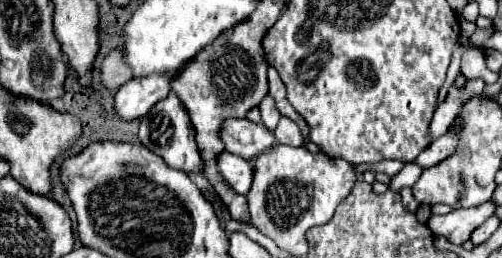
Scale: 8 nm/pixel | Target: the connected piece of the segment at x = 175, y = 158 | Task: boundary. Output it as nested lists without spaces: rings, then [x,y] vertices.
[[[170,91],[168,97],[158,101],[156,105],[152,105],[152,109],[140,119],[138,137],[140,137],[140,143],[144,143],[144,147],[148,147],[156,155],[160,155],[172,169],[198,173],[202,157],[200,157],[198,145],[196,145],[196,129],[190,123],[190,117],[188,117],[184,105],[180,103],[180,99],[176,97],[176,93]]]

